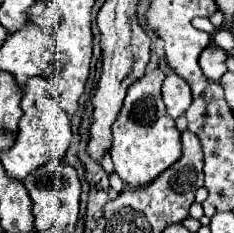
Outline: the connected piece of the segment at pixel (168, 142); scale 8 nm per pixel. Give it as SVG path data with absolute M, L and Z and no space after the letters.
M154 68L152 72L146 72L140 80L136 80L128 88L122 110L118 112L118 118L112 124L110 154L114 160L114 170L132 188L152 182L152 178L156 178L160 172L172 166L182 152L180 130L176 128L174 118L166 114L166 106L162 100L160 88L164 78L166 78L166 72L162 68Z

